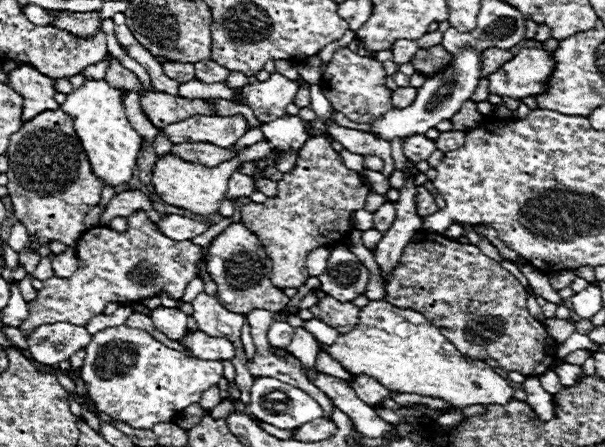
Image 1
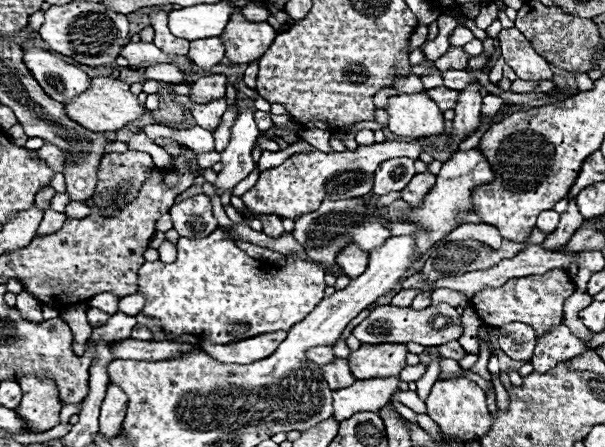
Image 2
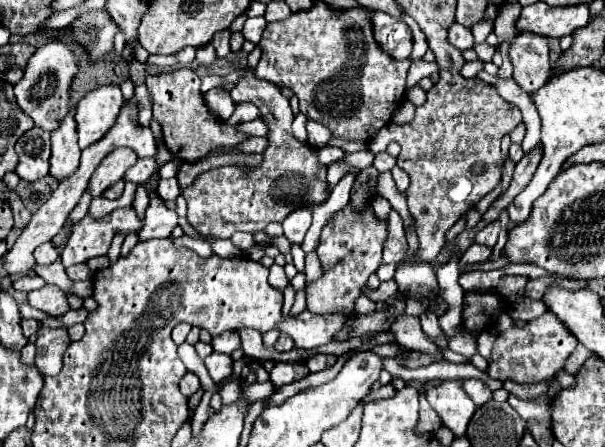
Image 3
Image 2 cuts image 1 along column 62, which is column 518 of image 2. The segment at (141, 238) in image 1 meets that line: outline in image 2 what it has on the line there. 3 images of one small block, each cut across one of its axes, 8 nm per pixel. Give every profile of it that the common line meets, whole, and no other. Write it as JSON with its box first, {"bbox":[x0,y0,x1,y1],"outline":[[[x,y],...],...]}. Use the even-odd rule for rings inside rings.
{"bbox":[472,270,576,336],"outline":[[[550,270],[548,274],[542,274],[542,276],[508,280],[504,286],[498,286],[498,288],[484,288],[474,294],[472,308],[476,310],[478,318],[486,326],[524,322],[524,324],[532,326],[538,336],[542,336],[548,328],[562,324],[562,320],[564,320],[562,304],[574,290],[576,290],[574,282],[566,270]]]}

